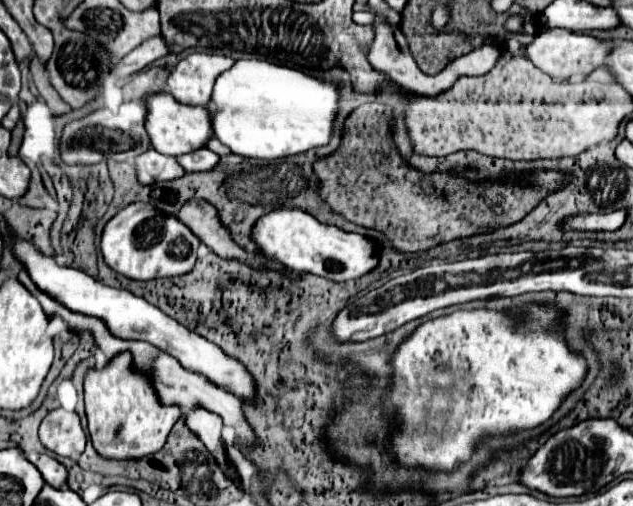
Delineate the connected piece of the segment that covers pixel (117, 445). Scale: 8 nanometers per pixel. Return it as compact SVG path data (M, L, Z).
M117 355L109 365L99 371L91 369L85 377L85 413L89 421L89 435L95 451L105 459L131 461L143 459L163 449L169 431L181 417L179 405L161 405L151 391L151 383L143 375L131 371L131 359Z

